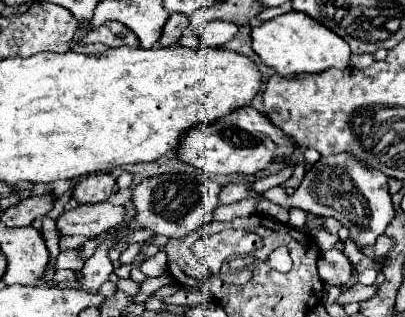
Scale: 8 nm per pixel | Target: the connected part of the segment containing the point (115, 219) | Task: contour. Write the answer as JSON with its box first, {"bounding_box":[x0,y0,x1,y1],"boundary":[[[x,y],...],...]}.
{"bounding_box":[56,202,126,238],"boundary":[[[110,202],[90,204],[90,206],[78,206],[66,214],[62,214],[56,222],[56,228],[60,234],[66,236],[86,236],[94,238],[110,228],[124,224],[126,210],[124,206],[112,206]]]}

